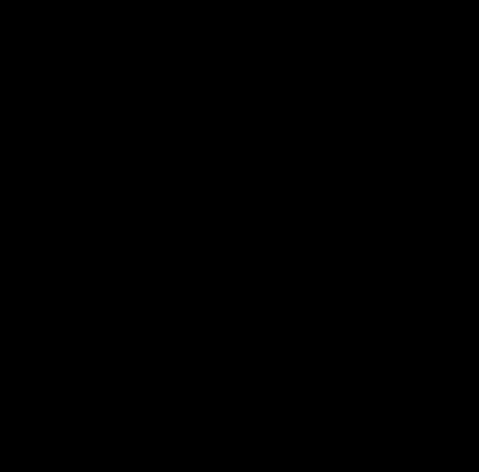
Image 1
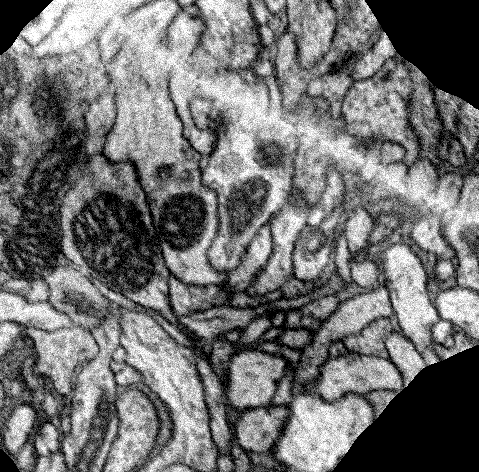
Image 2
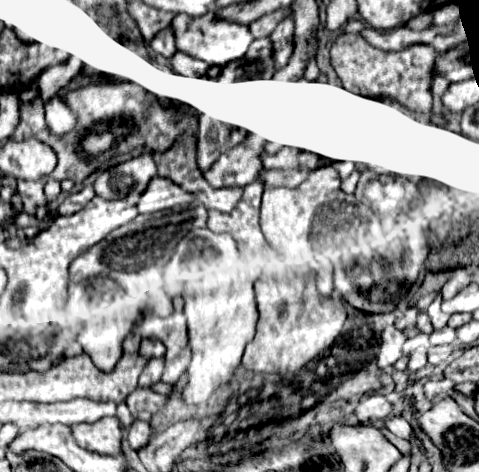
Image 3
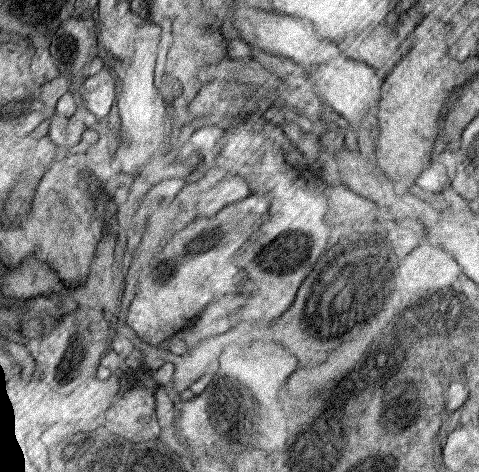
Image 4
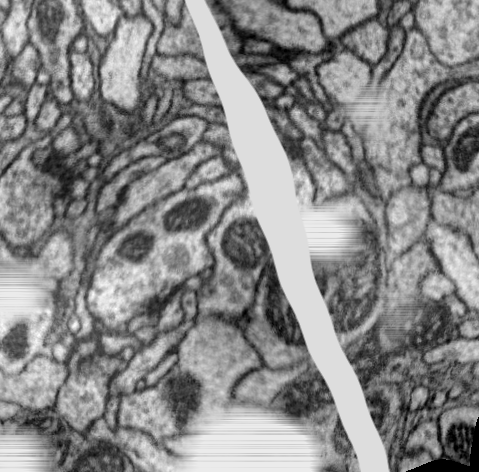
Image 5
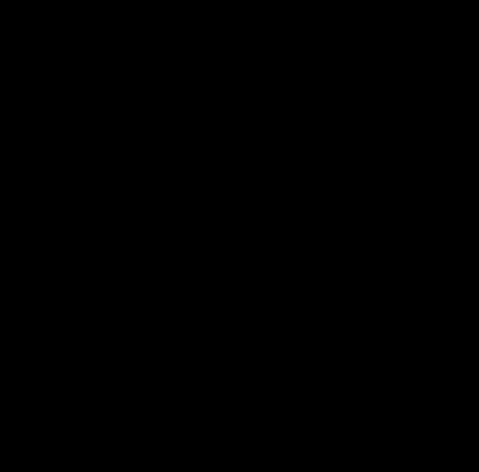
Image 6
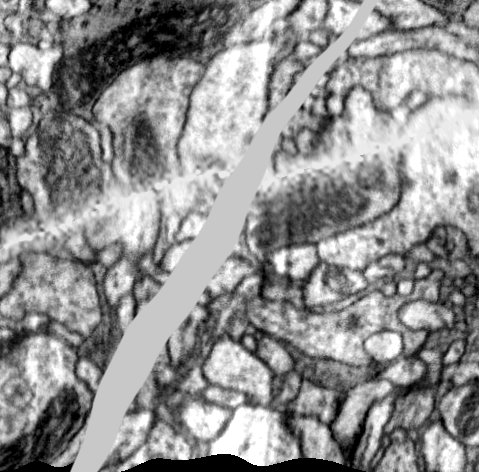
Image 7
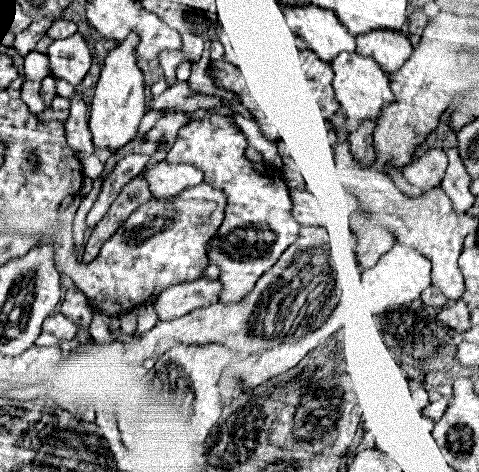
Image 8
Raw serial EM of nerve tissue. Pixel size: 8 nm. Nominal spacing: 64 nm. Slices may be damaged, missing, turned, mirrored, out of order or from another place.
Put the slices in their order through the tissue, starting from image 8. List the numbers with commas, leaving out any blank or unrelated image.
8, 4, 5, 2, 7, 3

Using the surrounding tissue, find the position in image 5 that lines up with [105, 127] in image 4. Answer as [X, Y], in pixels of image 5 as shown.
[86, 107]

